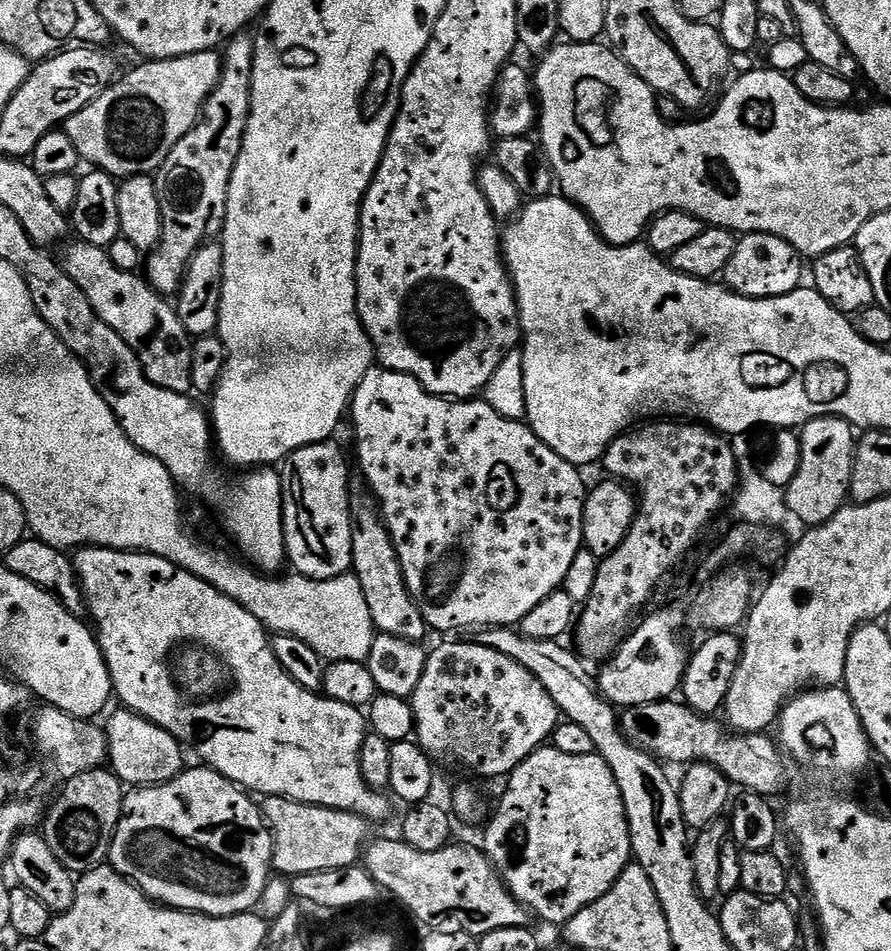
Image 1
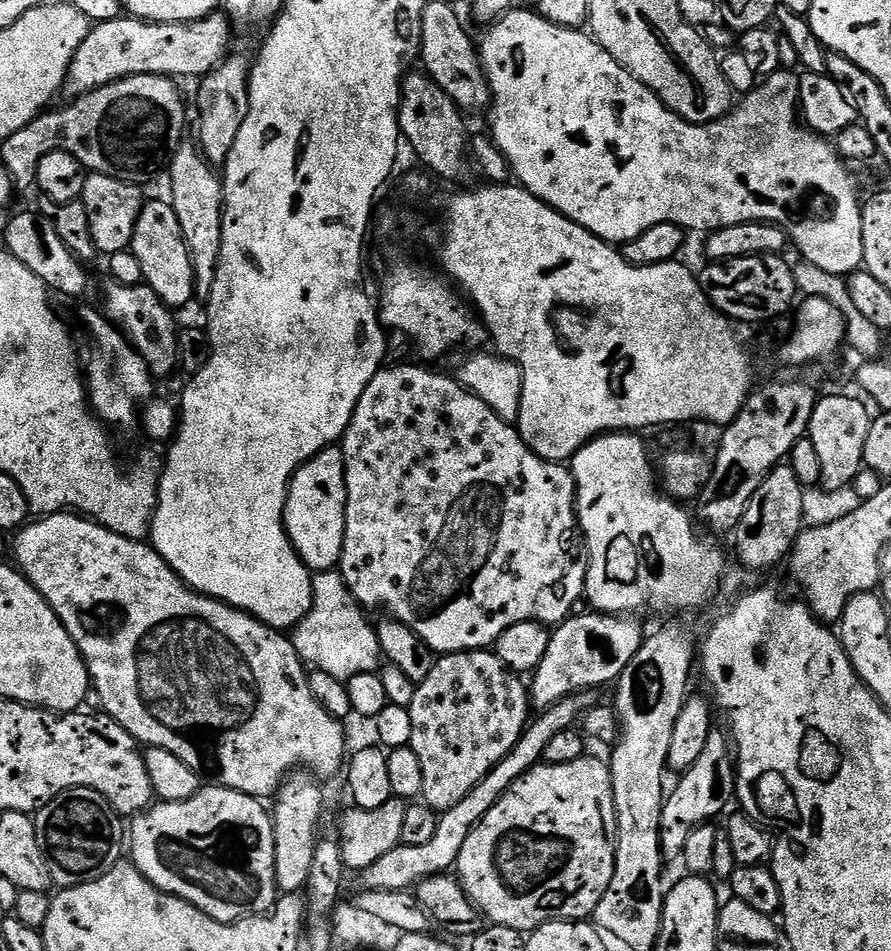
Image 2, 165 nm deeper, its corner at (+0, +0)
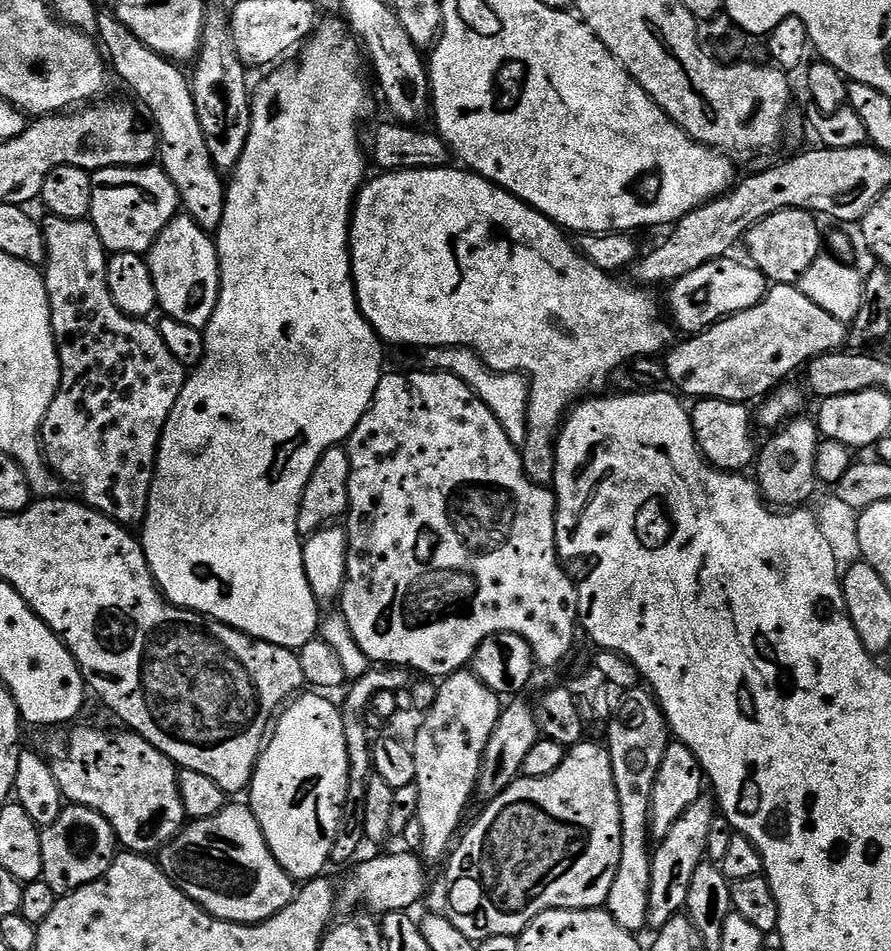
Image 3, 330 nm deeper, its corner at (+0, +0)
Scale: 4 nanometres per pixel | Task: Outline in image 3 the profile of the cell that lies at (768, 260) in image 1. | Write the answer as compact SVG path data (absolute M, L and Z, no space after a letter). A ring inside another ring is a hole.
M732 259L706 262L706 266L698 266L698 270L690 270L686 278L677 280L671 285L672 316L670 315L670 320L675 327L677 324L684 334L705 332L719 320L727 320L729 316L742 314L764 300L770 282L751 263L743 259L742 261Z

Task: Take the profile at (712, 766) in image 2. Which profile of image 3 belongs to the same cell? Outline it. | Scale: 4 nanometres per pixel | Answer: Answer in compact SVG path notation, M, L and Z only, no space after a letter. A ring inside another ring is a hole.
M708 794L701 795L700 799L688 807L686 814L682 814L682 818L674 822L670 834L666 834L666 838L655 845L650 874L649 929L659 930L672 918L685 911L684 903L690 894L690 882L694 879L694 870L698 870L698 866L706 860L706 837L710 834L710 826L716 815L718 808L713 797Z

